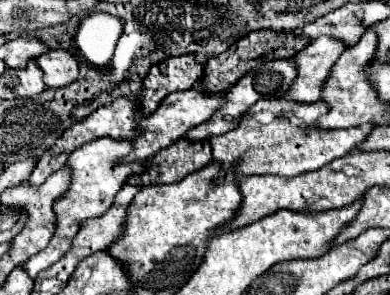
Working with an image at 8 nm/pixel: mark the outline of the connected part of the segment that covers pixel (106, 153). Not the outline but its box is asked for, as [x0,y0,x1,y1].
[24,136,146,278]

